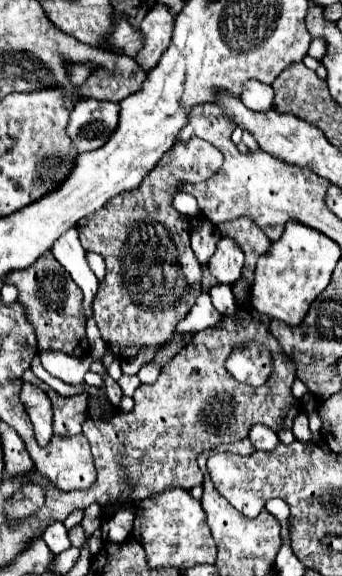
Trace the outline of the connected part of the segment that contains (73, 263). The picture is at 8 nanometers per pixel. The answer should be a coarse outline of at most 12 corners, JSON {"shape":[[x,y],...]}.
{"shape":[[70,227],[52,253],[84,291],[82,313],[92,317],[98,279],[86,261],[78,229]]}

